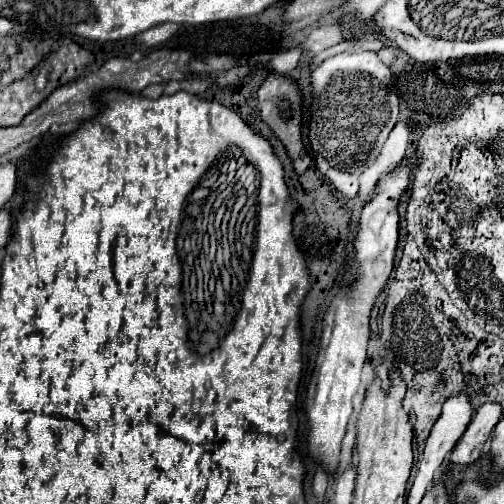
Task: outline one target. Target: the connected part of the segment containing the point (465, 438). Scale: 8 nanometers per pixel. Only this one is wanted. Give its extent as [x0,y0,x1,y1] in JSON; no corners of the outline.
[450,402,502,464]

